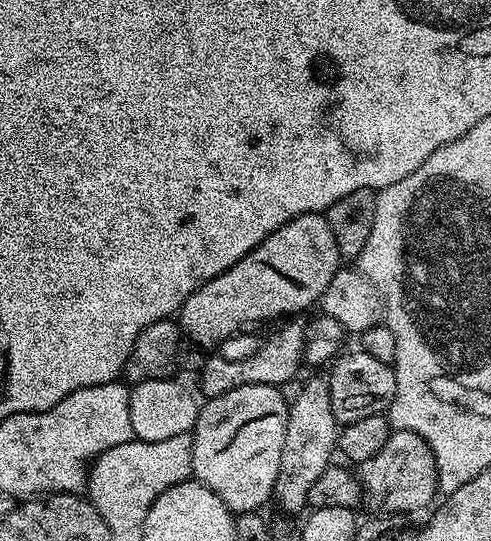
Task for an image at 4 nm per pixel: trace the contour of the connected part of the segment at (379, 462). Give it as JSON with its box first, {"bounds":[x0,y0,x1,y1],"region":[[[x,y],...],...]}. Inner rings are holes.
{"bounds":[357,430,439,516],"region":[[[397,430],[392,432],[385,448],[377,456],[358,463],[357,477],[366,501],[371,501],[372,511],[382,512],[387,516],[404,516],[410,510],[423,510],[431,501],[436,501],[439,494],[437,464],[429,444],[417,432]]]}

